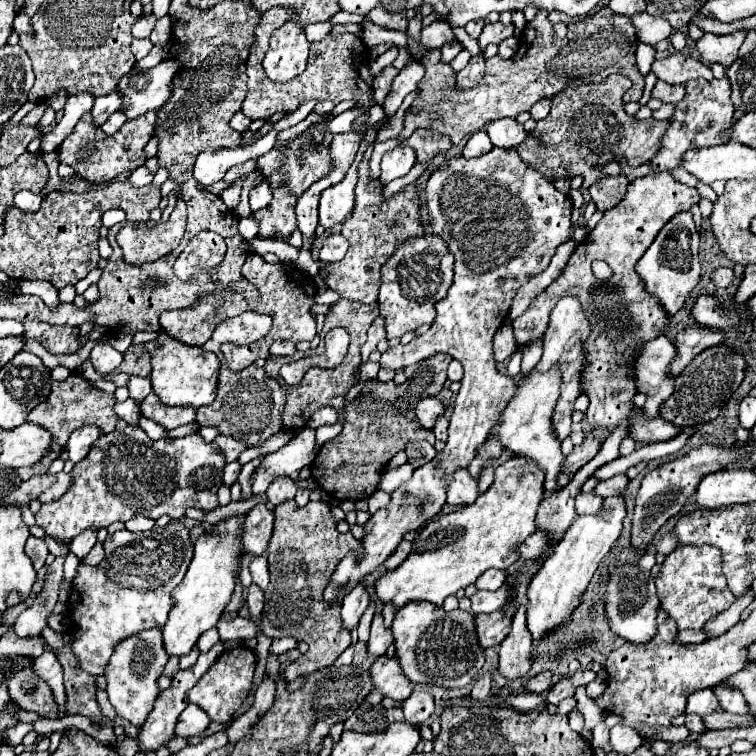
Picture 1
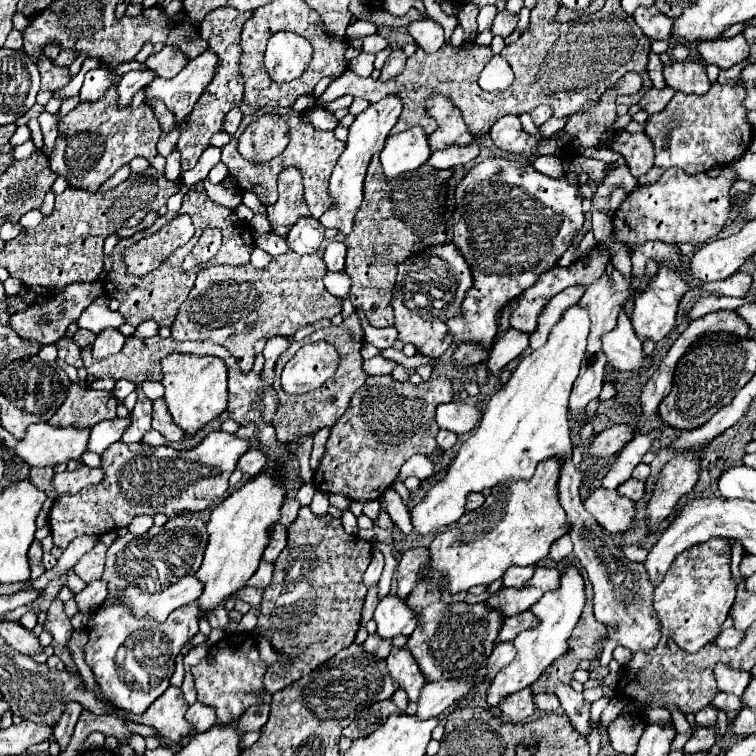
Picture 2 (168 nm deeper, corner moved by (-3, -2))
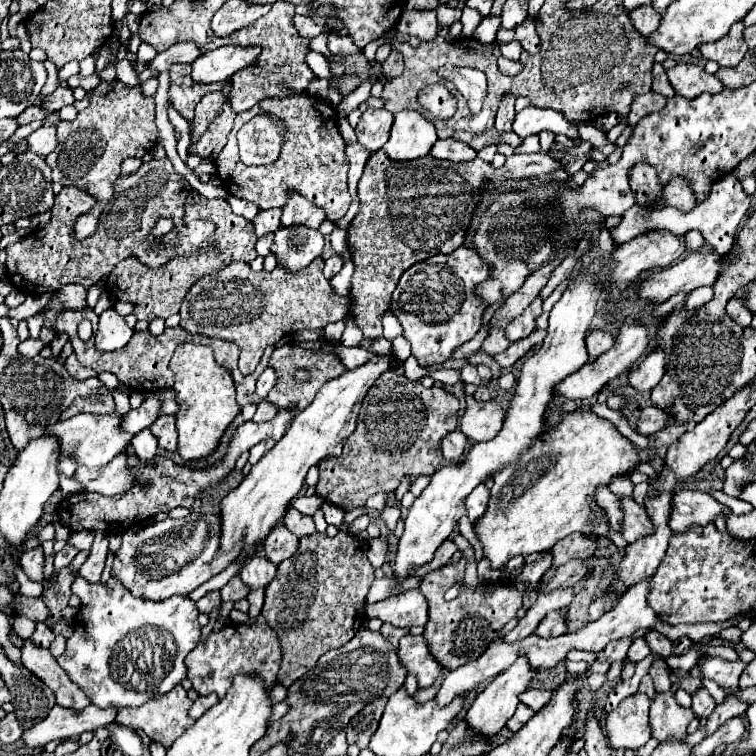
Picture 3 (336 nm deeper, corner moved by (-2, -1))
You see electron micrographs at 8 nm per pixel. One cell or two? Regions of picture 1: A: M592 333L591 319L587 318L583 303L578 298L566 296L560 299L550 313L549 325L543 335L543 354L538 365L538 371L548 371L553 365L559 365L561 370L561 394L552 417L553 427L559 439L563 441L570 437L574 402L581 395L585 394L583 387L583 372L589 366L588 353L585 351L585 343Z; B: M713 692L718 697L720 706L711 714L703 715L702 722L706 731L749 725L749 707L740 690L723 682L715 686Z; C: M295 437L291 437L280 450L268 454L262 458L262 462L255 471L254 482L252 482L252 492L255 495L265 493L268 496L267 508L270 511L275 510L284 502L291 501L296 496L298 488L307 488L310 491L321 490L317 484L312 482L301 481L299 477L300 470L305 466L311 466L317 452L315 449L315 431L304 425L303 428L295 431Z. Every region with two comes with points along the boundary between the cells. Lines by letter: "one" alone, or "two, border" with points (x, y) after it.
A: one
B: two, border (719, 709), (721, 708), (735, 714), (747, 714)
C: two, border (297, 488), (287, 476), (281, 475), (276, 477), (267, 486), (265, 492)

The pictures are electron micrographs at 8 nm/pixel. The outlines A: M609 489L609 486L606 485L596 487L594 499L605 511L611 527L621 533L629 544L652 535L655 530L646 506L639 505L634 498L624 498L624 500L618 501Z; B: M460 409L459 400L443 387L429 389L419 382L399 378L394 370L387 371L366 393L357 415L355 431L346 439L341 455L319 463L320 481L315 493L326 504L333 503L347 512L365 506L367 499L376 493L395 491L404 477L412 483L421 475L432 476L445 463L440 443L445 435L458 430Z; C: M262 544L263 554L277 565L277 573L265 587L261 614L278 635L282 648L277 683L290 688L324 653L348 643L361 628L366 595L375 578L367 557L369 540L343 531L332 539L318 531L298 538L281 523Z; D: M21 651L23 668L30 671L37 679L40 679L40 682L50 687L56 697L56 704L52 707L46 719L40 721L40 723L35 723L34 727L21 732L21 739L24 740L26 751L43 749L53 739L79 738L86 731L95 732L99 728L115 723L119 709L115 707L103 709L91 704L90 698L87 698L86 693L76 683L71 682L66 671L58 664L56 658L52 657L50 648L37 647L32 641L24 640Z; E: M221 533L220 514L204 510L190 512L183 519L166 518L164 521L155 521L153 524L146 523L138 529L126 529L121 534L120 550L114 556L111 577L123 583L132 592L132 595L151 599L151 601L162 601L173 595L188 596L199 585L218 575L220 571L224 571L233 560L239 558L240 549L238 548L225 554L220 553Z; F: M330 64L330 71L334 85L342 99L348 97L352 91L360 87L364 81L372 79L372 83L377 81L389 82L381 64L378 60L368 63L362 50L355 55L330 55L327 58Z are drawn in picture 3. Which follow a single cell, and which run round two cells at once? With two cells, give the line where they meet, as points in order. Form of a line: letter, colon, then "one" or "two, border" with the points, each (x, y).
A: two, border (620, 501), (623, 511), (621, 533)
B: one
C: two, border (299, 538), (297, 550), (277, 566)
D: two, border (56, 704), (74, 709), (82, 709), (90, 704)
E: one
F: one

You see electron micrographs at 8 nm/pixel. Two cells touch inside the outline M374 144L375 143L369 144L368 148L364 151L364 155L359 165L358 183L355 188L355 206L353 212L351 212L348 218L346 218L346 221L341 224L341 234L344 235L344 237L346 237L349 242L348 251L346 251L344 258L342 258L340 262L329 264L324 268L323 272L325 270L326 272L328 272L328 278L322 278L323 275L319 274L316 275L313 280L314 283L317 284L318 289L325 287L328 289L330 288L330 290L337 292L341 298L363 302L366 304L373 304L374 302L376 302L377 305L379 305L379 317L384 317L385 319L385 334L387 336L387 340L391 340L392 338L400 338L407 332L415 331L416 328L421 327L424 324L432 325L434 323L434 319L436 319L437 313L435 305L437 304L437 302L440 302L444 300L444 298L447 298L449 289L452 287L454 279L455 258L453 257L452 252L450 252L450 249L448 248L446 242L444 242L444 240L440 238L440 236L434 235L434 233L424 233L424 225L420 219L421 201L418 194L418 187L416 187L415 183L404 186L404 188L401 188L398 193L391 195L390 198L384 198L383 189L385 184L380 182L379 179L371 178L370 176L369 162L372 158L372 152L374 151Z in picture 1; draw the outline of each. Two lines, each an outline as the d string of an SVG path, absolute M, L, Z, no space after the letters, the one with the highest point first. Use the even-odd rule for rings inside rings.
M369 144L368 148L364 151L364 155L359 165L359 178L355 188L355 206L353 212L346 218L346 221L341 225L341 234L346 237L349 242L348 251L340 262L335 262L327 265L323 272L328 272L328 278L322 278L323 275L319 274L313 278L314 283L319 288L330 288L337 292L341 298L363 302L366 304L373 304L378 300L378 295L381 285L381 268L386 264L388 258L392 256L403 242L408 241L410 237L424 235L424 225L420 219L420 196L418 194L418 187L415 183L408 184L401 188L396 194L391 195L390 198L384 198L383 189L384 185L379 179L371 178L369 162L372 158L374 151L373 145Z
M434 233L410 237L392 253L381 268L381 285L376 301L379 317L385 319L387 340L400 338L424 324L434 323L435 305L447 298L452 287L454 263L455 258L446 242Z

